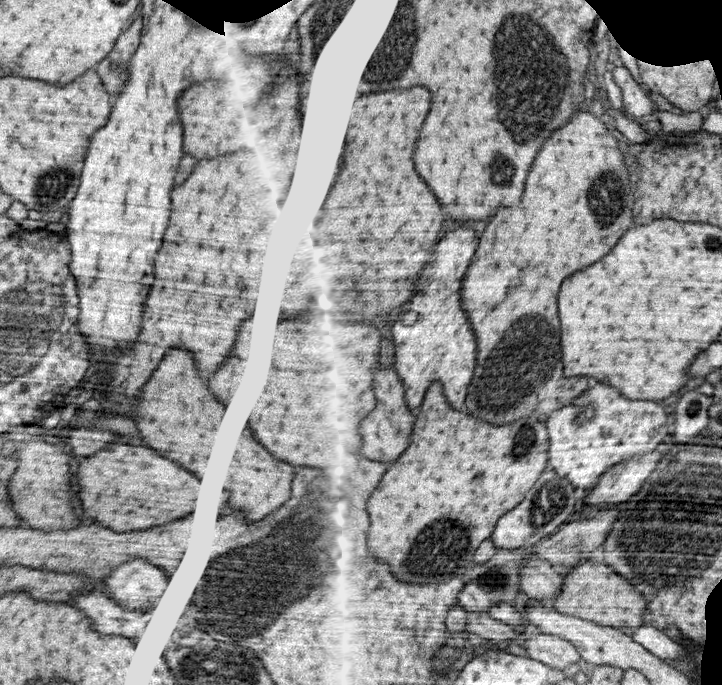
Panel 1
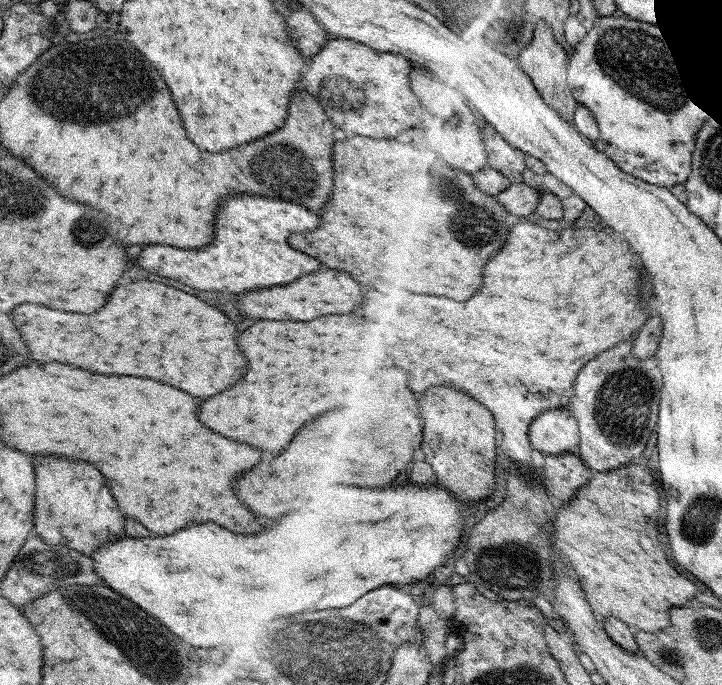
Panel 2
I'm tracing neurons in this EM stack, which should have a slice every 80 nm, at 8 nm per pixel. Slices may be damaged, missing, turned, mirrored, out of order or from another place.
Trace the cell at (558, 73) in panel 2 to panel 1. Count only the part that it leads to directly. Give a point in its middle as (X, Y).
(591, 591)

